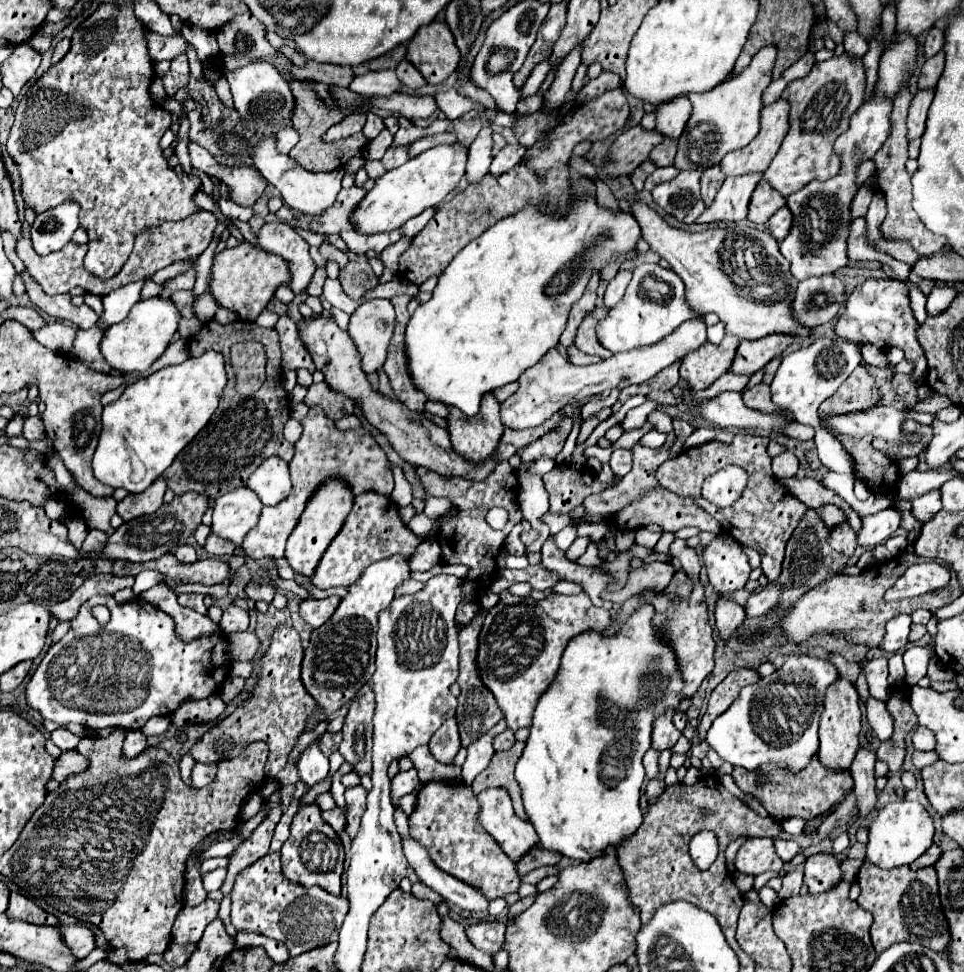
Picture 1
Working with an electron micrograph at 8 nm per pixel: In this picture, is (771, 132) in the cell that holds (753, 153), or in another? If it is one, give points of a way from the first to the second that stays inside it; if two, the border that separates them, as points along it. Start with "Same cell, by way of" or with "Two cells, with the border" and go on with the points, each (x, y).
Same cell, by way of (765, 145)

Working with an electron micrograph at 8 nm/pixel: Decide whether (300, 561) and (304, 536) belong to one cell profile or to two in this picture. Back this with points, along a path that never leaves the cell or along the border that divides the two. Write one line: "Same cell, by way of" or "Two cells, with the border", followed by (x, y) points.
Same cell, by way of (296, 548)

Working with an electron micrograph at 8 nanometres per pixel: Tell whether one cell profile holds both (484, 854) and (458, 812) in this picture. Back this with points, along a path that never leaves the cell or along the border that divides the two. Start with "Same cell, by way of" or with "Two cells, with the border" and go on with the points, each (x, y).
Same cell, by way of (486, 849), (463, 835)

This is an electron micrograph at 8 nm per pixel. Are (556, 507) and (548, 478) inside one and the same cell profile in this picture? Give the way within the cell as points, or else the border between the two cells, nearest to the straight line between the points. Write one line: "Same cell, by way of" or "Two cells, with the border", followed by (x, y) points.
Same cell, by way of (553, 492)

